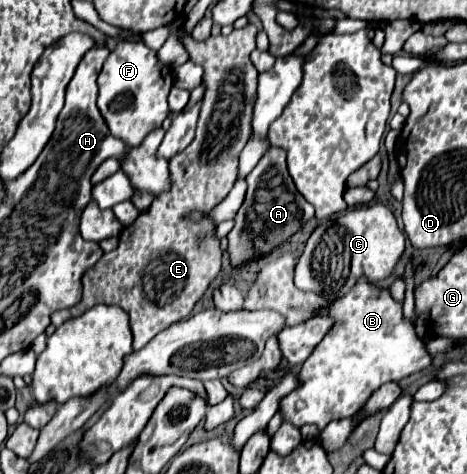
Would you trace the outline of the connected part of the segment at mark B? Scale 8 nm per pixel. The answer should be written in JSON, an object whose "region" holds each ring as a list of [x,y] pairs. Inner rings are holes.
{"region":[[[359,279],[343,299],[321,313],[333,317],[335,327],[303,363],[299,373],[303,387],[281,401],[283,419],[295,427],[313,423],[323,431],[331,421],[353,417],[381,385],[399,381],[431,365],[431,355],[417,337],[413,321],[403,315],[403,301],[395,301],[389,289]]]}

